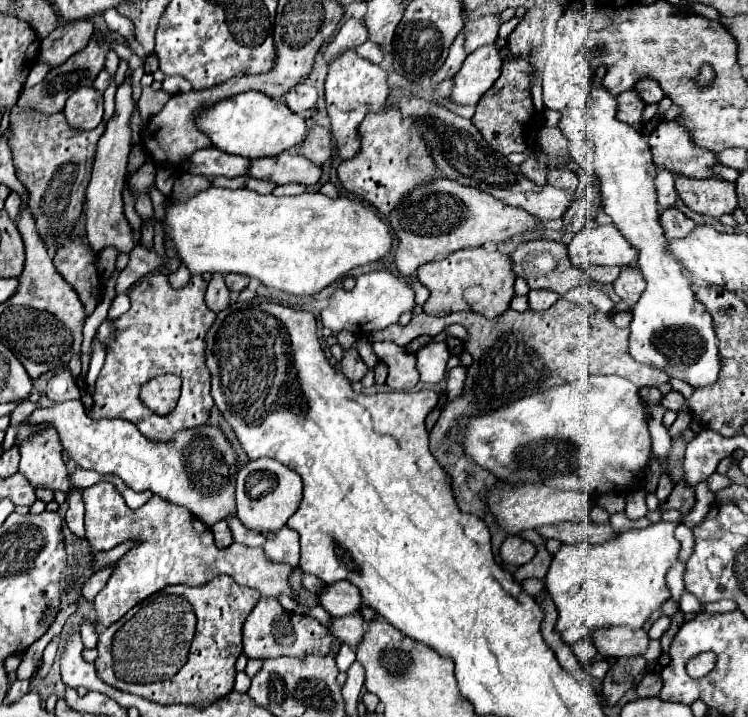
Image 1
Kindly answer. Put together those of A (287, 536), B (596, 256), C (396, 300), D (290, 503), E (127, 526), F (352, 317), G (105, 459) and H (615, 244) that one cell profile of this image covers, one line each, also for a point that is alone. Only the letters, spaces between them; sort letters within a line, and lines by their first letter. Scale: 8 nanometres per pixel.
A
B H
C F
D
E
G

